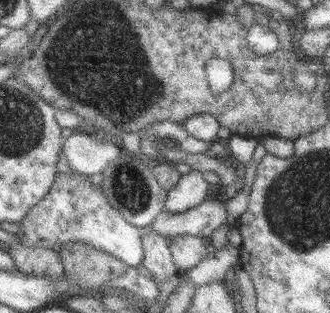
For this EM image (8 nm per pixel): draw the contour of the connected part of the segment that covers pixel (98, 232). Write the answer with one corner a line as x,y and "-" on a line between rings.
77,170
59,172
50,192
27,213
18,227
19,243
29,247
57,249
59,243
64,247
72,241
81,241
111,253
133,267
143,266
145,252
142,229
127,221
123,213
111,205
98,178

